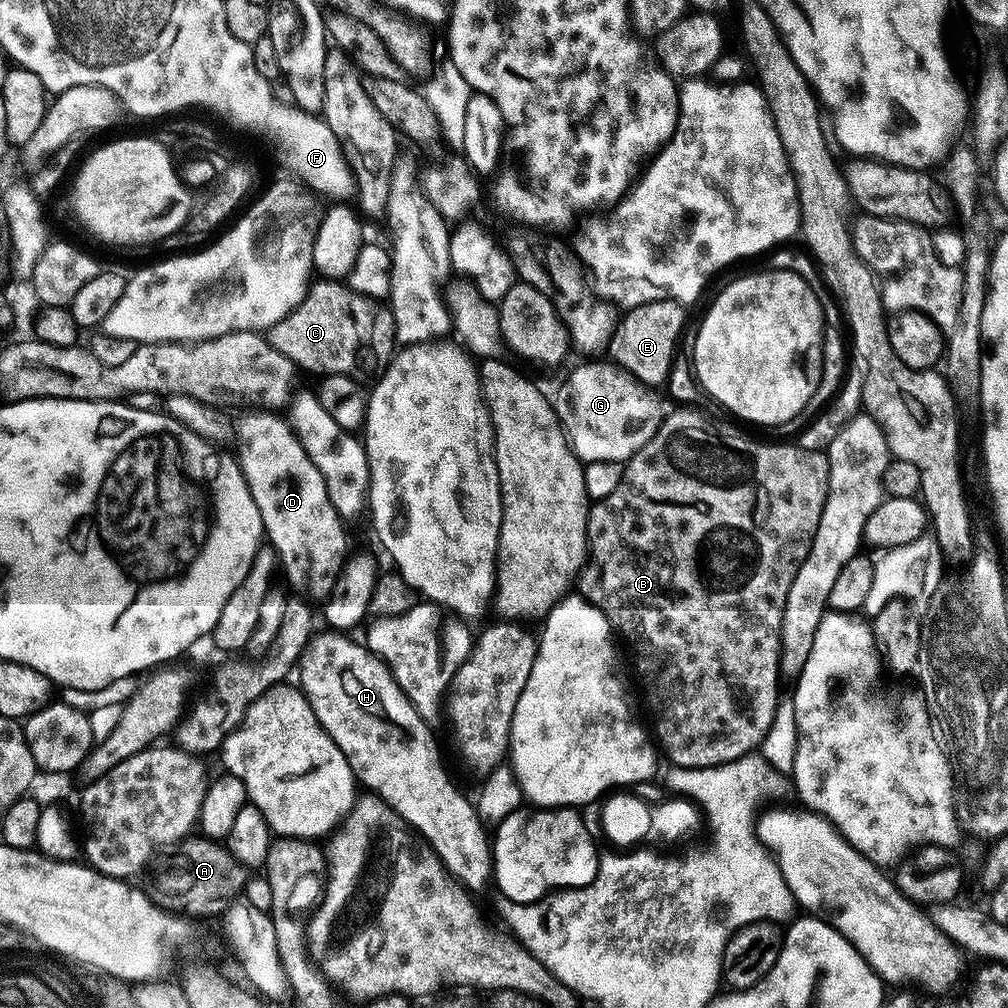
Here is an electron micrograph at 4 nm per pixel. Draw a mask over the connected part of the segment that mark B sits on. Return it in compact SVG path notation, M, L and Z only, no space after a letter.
M692 410L680 411L684 412L672 412L668 417L665 418L664 416L659 421L659 428L657 428L653 437L624 464L624 473L618 482L618 486L614 486L614 490L610 490L610 494L606 498L595 501L589 507L588 551L585 562L580 567L578 592L584 599L589 600L595 608L602 610L602 614L606 614L613 633L621 641L623 641L622 639L628 640L629 646L640 655L633 658L632 668L636 671L636 676L640 679L641 686L644 687L644 704L648 707L649 714L653 716L652 728L650 724L650 732L654 737L655 743L658 745L659 751L662 753L663 759L665 756L669 760L667 762L669 765L678 768L718 768L722 764L729 764L731 760L737 760L743 756L755 753L761 747L763 740L767 736L767 732L770 730L772 719L775 716L777 701L782 696L782 691L780 691L780 680L782 681L782 671L780 668L780 627L784 621L786 596L790 594L790 584L794 582L794 574L798 574L798 570L802 566L802 562L814 542L814 534L818 530L818 518L822 518L822 506L826 502L826 494L828 493L830 466L828 465L827 455L824 452L811 452L810 450L801 448L799 443L796 442L763 444L762 441L751 440L748 436L723 436L702 413L688 412Z

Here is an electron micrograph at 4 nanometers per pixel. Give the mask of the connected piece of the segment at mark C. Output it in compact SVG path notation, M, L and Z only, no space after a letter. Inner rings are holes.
M323 278L309 283L308 292L298 307L290 314L286 314L286 318L282 318L274 327L267 329L266 335L270 346L274 346L278 354L286 354L297 365L305 364L308 368L317 368L325 377L332 375L353 378L379 377L380 373L388 369L398 348L394 318L391 307L387 303L358 294L353 288L349 288L347 283L340 280Z

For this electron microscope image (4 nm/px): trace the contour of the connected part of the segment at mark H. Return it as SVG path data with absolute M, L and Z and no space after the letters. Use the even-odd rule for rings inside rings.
M324 630L321 636L320 633L313 635L300 656L298 665L298 684L304 697L310 702L326 734L330 734L338 750L346 754L346 762L350 762L350 770L357 781L363 787L365 784L368 787L365 789L371 795L394 809L405 824L415 831L417 837L432 847L434 854L438 854L438 858L444 863L444 869L457 884L472 894L482 891L490 884L490 877L493 875L492 849L489 833L484 833L485 822L480 819L475 803L471 799L468 801L448 778L440 762L432 732L428 729L431 728L429 721L420 717L384 661L368 651L363 643L355 644L348 636L351 635L341 634L336 630Z

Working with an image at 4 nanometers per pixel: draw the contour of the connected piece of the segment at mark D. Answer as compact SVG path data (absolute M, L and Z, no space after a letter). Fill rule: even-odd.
M260 411L262 412L248 412L234 424L234 436L240 439L238 463L246 478L246 486L250 486L250 494L258 506L258 514L262 514L264 535L267 543L276 551L282 576L296 588L302 588L314 596L320 596L319 598L327 597L350 552L348 536L344 533L345 521L331 505L326 482L318 467L307 457L291 423L283 416L284 421L275 411Z

